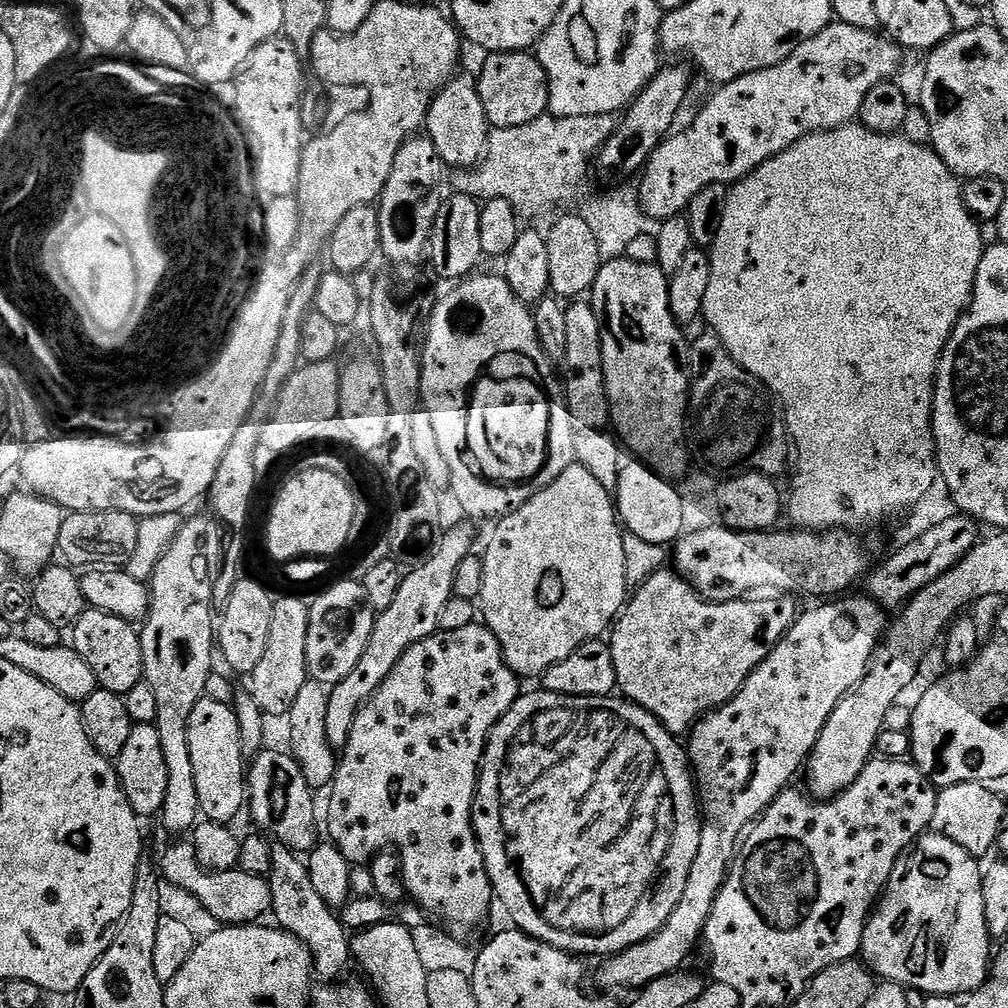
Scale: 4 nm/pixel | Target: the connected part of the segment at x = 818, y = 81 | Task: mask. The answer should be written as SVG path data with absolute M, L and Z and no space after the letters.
M833 22L828 25L826 30L822 30L822 34L818 34L814 38L802 42L802 46L798 46L798 50L794 50L794 54L790 54L790 58L786 58L778 66L770 66L766 70L751 72L730 81L728 84L717 87L715 89L717 92L709 98L708 105L693 118L692 125L685 132L678 133L679 131L677 131L675 134L665 138L654 149L652 157L644 165L642 175L639 177L639 180L641 179L640 182L638 180L638 189L640 206L643 209L645 217L649 221L659 222L661 220L669 220L672 216L679 216L687 209L688 203L694 198L694 194L698 194L698 190L702 190L711 184L727 184L731 186L737 180L743 180L744 177L749 176L758 166L765 164L771 156L782 154L790 146L794 146L794 142L806 138L810 133L829 132L832 128L840 128L844 124L853 123L859 117L862 102L866 102L866 94L870 94L870 90L874 90L874 86L891 81L897 75L897 72L900 70L901 55L902 49L900 45L879 31L868 31L866 29L859 29L856 26Z

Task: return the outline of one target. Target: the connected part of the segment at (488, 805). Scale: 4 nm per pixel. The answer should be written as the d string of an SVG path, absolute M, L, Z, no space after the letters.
M543 690L525 691L516 699L514 706L510 706L508 713L496 723L488 739L488 744L484 748L484 759L480 765L476 801L472 807L472 827L476 829L476 841L480 844L484 855L484 864L488 867L488 876L492 879L492 891L495 899L498 901L499 907L501 904L508 911L509 918L516 923L513 925L519 931L533 936L534 939L542 941L544 944L560 948L564 952L571 952L580 958L594 958L595 956L607 958L630 946L641 944L643 940L650 939L655 932L662 930L662 926L670 918L674 906L678 906L680 901L680 895L684 889L681 882L690 874L690 866L698 854L700 834L678 834L678 830L674 830L668 859L662 862L660 876L656 879L660 883L660 920L628 920L628 924L624 924L624 928L616 928L616 932L612 932L612 936L604 936L604 940L596 940L596 944L588 944L588 948L584 948L584 944L580 944L580 936L568 936L568 932L556 932L556 928L548 928L548 924L544 924L544 920L540 920L540 916L537 916L536 912L532 912L532 908L528 908L528 896L524 893L524 887L520 885L520 880L516 880L518 873L512 872L512 868L508 868L508 859L504 857L504 844L501 841L499 826L499 804L496 804L496 780L500 779L500 760L503 760L508 740L512 739L512 732L516 732L516 724L520 724L520 720L528 720L528 716L536 713L536 708L549 708L555 704L563 704L566 699L567 697L562 694Z

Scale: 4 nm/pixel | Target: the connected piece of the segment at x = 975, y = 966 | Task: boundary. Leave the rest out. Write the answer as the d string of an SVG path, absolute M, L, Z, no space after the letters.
M939 834L921 836L896 859L888 887L868 917L860 943L863 963L877 977L880 975L881 981L902 984L905 989L916 988L925 994L971 994L983 984L994 948L982 910L982 868L976 864L977 857Z

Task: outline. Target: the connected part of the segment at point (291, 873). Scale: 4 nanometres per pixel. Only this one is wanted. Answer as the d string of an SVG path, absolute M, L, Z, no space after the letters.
M272 844L272 870L268 873L268 885L270 886L270 898L272 906L271 915L276 915L275 923L290 935L296 936L302 943L308 947L308 953L312 955L312 963L314 972L317 977L321 976L321 981L336 982L341 979L340 976L348 968L348 960L353 959L352 946L350 943L349 929L345 928L343 919L328 905L322 902L322 894L317 894L314 890L314 882L310 878L310 870L307 863L292 849L284 844Z

